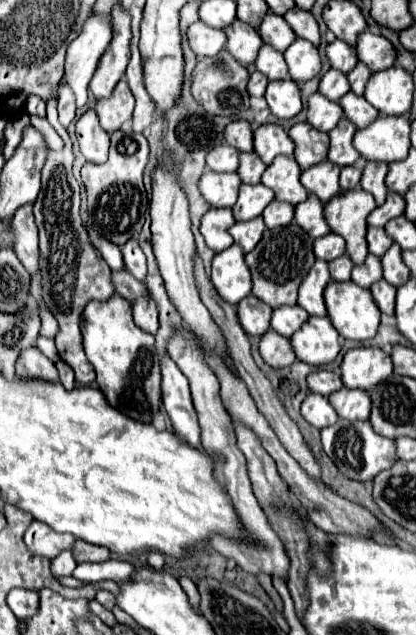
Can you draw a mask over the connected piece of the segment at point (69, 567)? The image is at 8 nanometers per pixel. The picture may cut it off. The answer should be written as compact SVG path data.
M64 550L52 560L52 574L54 576L72 576L76 568L76 560L72 556L72 550Z

